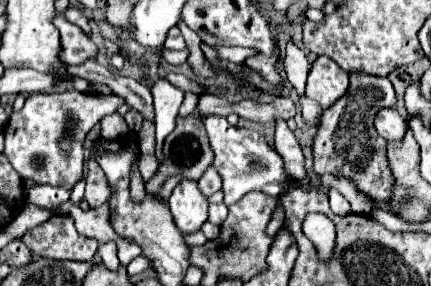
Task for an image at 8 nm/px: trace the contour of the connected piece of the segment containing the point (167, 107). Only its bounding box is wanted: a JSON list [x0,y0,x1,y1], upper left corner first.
[151,78,183,163]

